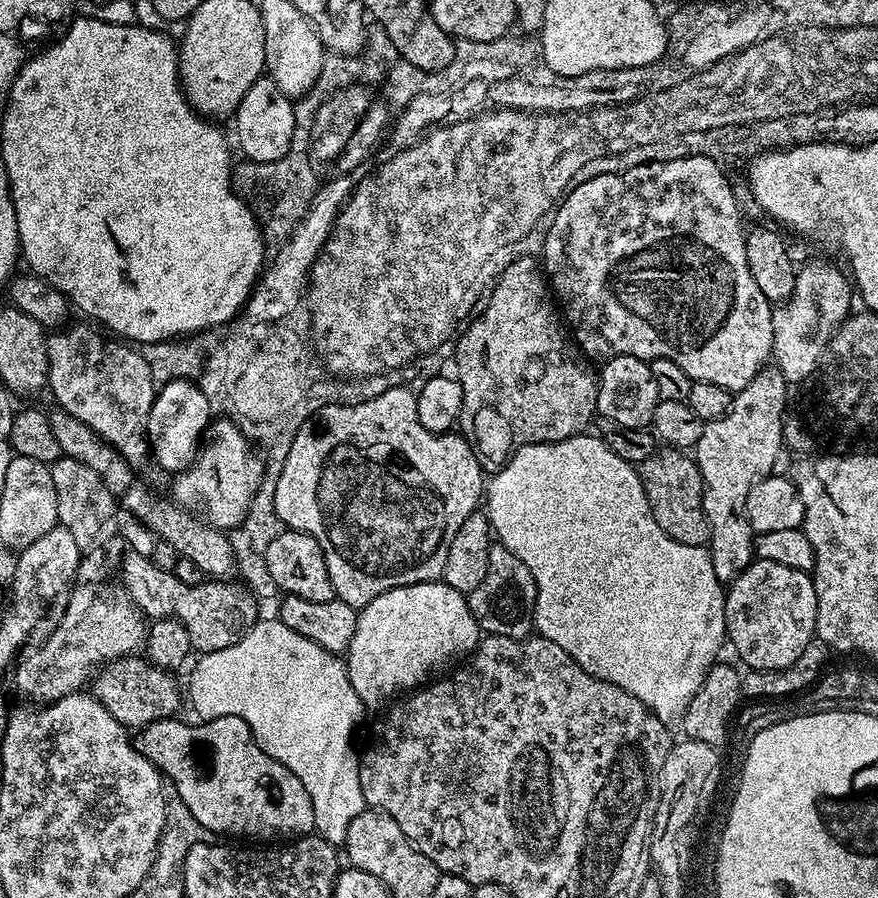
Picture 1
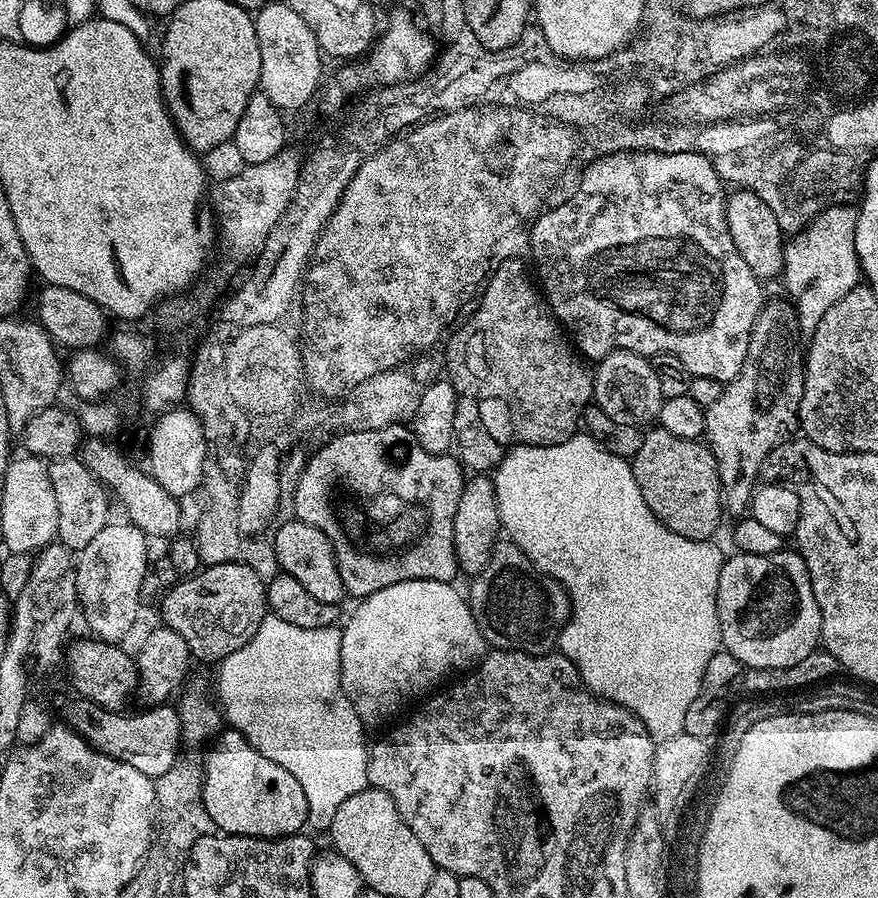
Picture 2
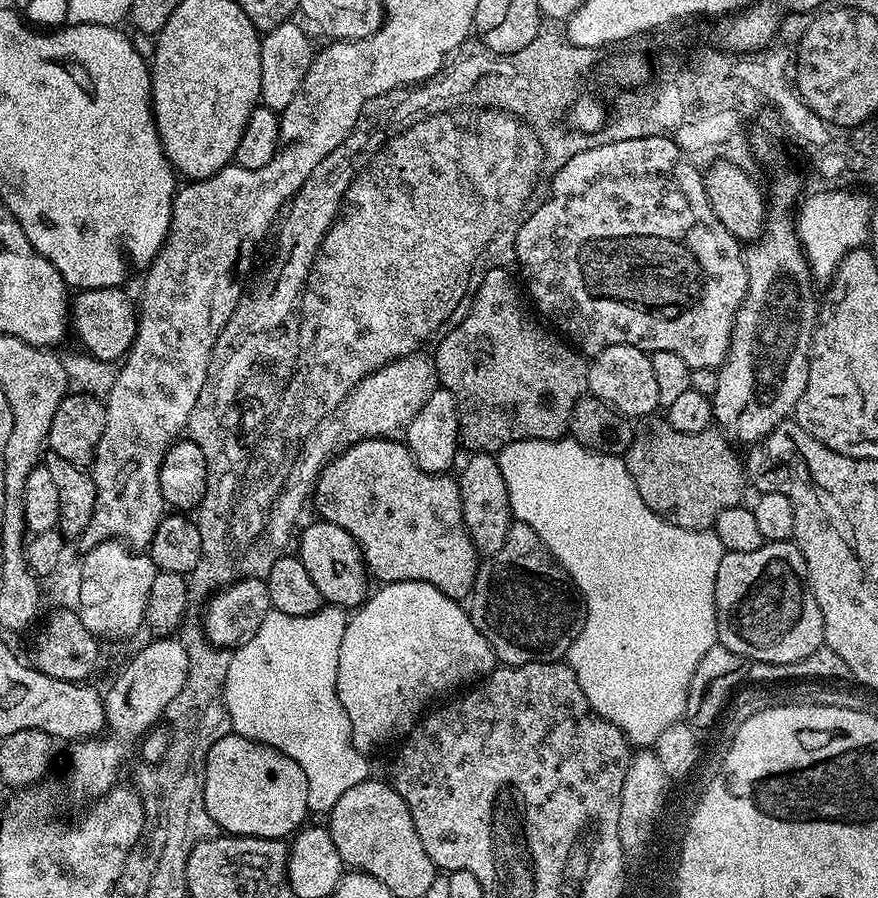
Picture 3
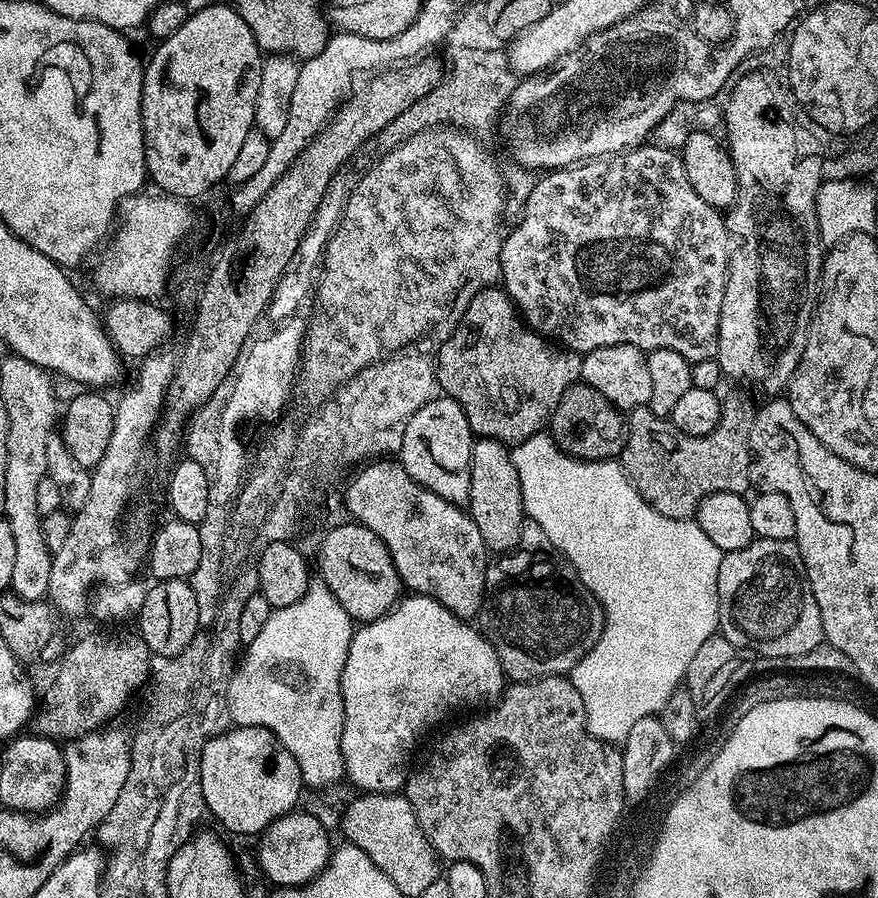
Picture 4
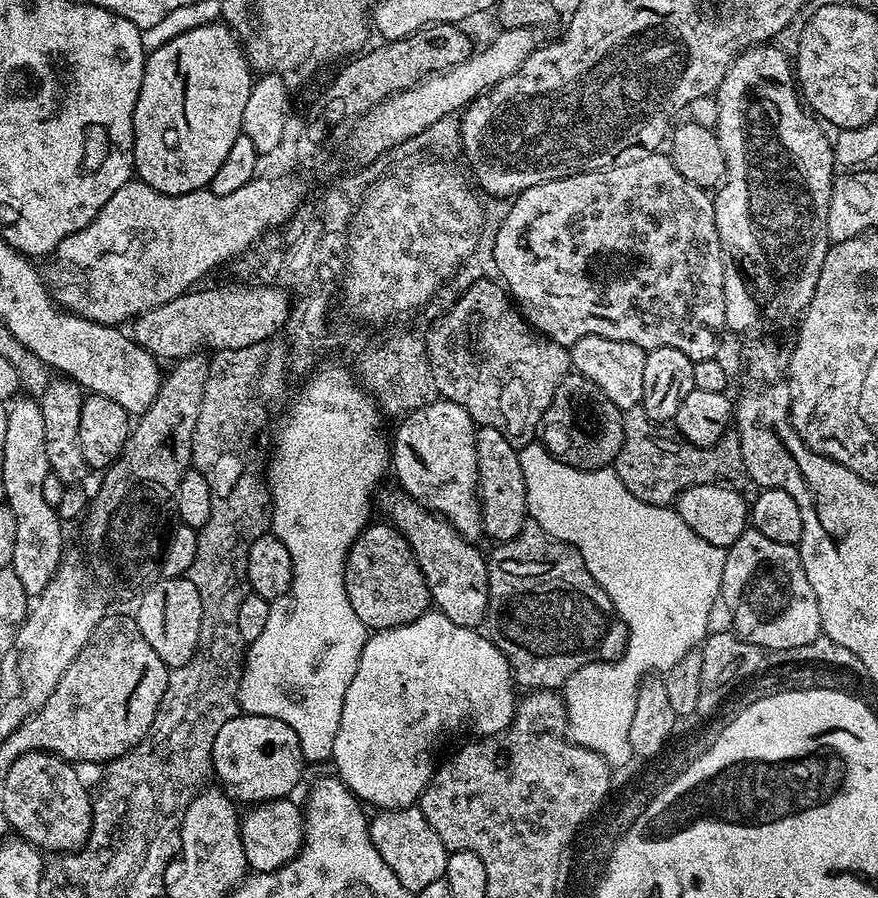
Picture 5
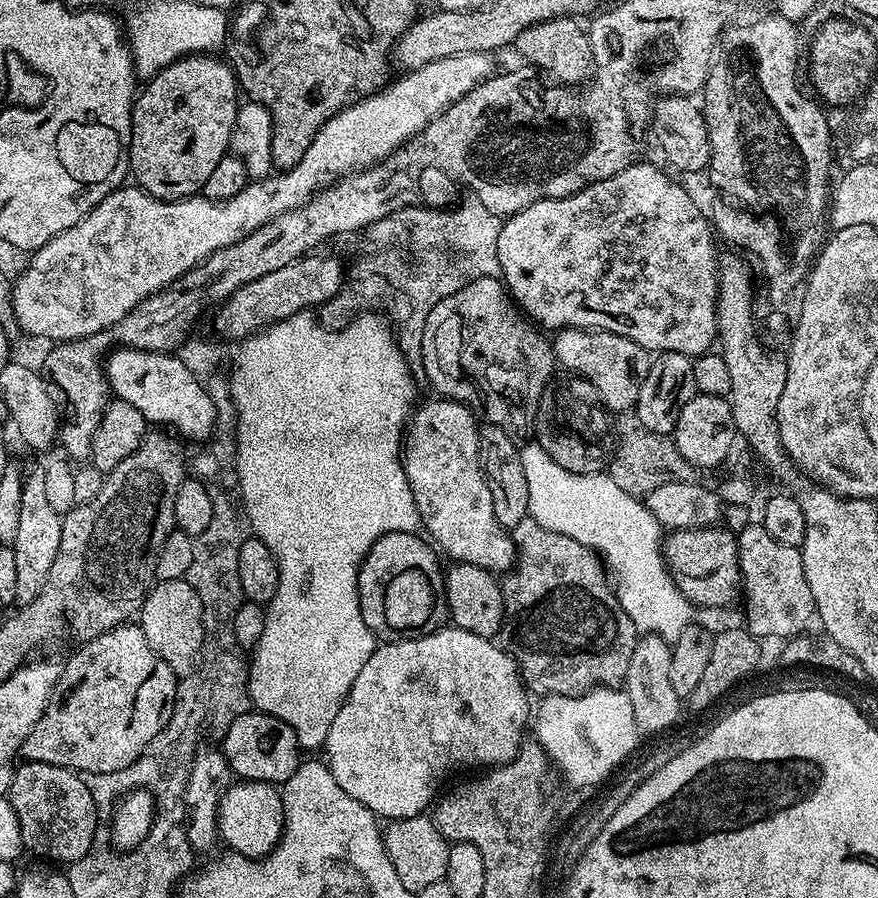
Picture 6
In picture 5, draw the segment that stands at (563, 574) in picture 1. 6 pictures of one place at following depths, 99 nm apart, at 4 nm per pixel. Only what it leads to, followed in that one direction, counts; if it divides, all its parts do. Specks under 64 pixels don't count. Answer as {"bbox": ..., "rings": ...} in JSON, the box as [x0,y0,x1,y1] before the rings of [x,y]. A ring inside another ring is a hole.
{"bbox":[519,442,725,766],"rings":[[[540,442],[527,444],[525,448],[519,449],[519,453],[522,462],[522,478],[526,478],[529,517],[542,531],[550,533],[554,539],[561,540],[563,544],[572,544],[576,547],[578,554],[582,554],[582,558],[586,562],[586,570],[590,570],[594,582],[598,582],[598,586],[602,586],[602,590],[610,598],[620,621],[628,627],[628,645],[625,646],[623,654],[615,660],[595,660],[593,664],[582,666],[577,672],[570,674],[570,678],[566,678],[562,685],[562,695],[566,706],[566,714],[568,715],[568,739],[574,741],[578,746],[594,750],[608,765],[618,766],[618,764],[626,763],[630,758],[633,759],[634,756],[630,746],[630,722],[634,718],[636,695],[642,681],[647,677],[644,675],[647,672],[668,673],[674,666],[674,662],[678,662],[678,658],[682,658],[687,652],[693,651],[703,641],[704,637],[709,635],[708,619],[712,616],[712,607],[718,604],[720,600],[720,583],[722,582],[722,570],[724,569],[725,549],[710,546],[710,542],[706,542],[706,538],[698,538],[698,534],[694,534],[694,530],[690,530],[690,526],[686,526],[686,522],[682,522],[682,518],[676,512],[675,507],[647,504],[638,498],[634,498],[634,494],[630,494],[630,490],[626,490],[626,486],[622,486],[618,474],[611,467],[596,468],[593,472],[583,472],[580,468],[571,468],[563,464],[562,461],[554,459],[548,453],[548,449]]]}

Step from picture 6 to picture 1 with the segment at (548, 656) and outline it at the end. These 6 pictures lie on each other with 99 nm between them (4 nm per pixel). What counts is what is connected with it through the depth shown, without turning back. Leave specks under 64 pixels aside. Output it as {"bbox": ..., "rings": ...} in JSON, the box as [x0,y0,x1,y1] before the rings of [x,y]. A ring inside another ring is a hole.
{"bbox":[467,543,536,640],"rings":[[[493,543],[490,562],[486,566],[486,578],[482,578],[482,583],[474,586],[467,597],[481,633],[523,640],[533,631],[532,611],[536,605],[536,583],[530,570],[526,570],[526,566],[506,545]]]}

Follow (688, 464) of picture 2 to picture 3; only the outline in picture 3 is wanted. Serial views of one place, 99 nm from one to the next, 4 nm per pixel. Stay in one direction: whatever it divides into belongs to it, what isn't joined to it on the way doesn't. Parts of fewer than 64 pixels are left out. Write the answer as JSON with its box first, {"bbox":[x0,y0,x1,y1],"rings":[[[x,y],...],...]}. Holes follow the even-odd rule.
{"bbox":[626,418,746,532],"rings":[[[648,418],[641,428],[635,429],[632,445],[626,453],[626,463],[630,478],[634,478],[634,486],[638,486],[638,494],[642,494],[642,502],[654,510],[666,522],[674,526],[682,526],[686,530],[699,532],[711,529],[722,510],[730,510],[741,503],[746,489],[746,468],[736,457],[737,449],[733,447],[727,436],[719,430],[709,430],[698,434],[682,434],[670,426],[667,419]]]}

